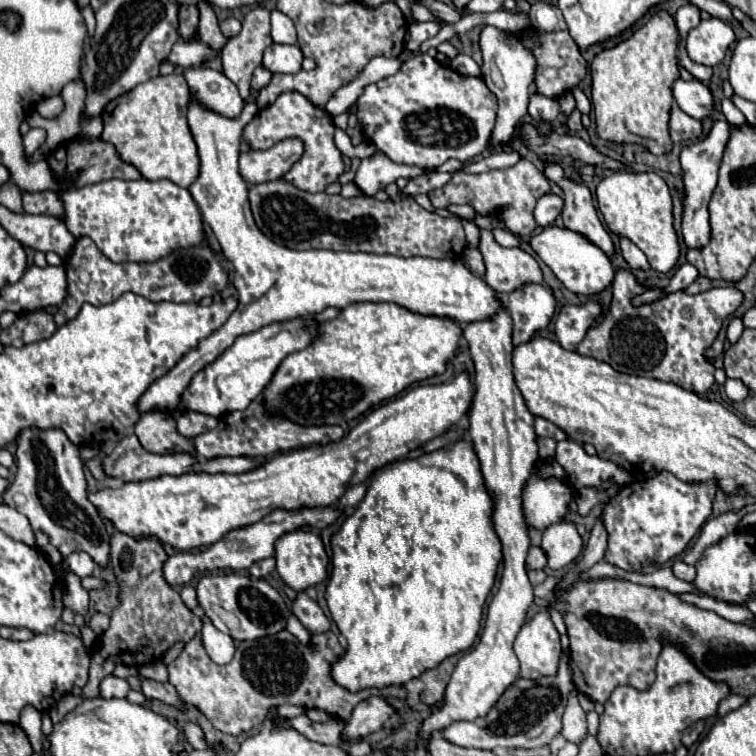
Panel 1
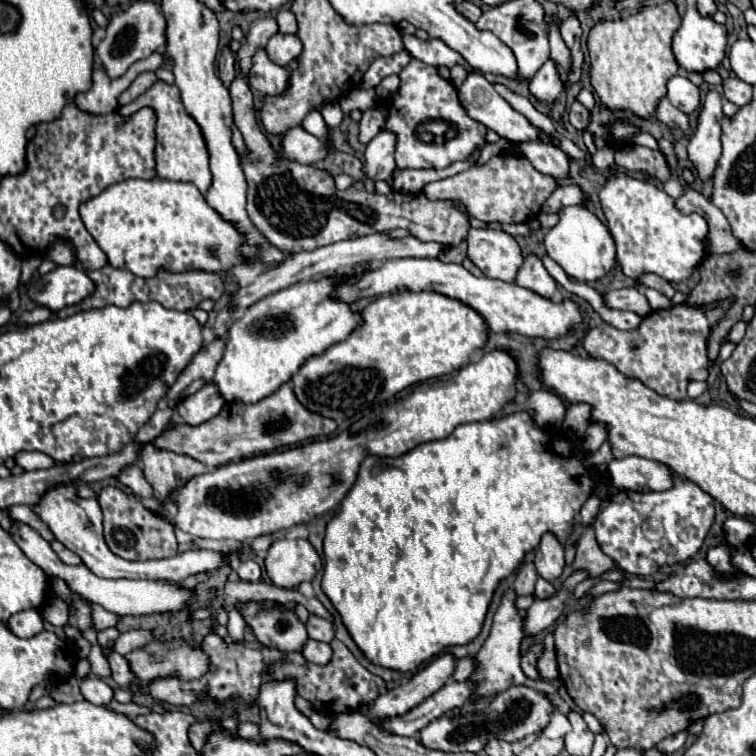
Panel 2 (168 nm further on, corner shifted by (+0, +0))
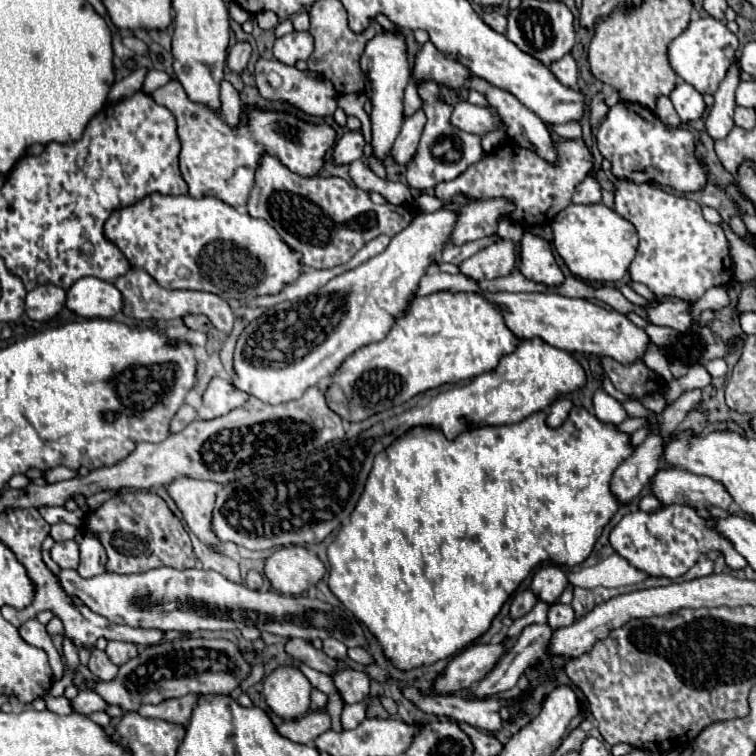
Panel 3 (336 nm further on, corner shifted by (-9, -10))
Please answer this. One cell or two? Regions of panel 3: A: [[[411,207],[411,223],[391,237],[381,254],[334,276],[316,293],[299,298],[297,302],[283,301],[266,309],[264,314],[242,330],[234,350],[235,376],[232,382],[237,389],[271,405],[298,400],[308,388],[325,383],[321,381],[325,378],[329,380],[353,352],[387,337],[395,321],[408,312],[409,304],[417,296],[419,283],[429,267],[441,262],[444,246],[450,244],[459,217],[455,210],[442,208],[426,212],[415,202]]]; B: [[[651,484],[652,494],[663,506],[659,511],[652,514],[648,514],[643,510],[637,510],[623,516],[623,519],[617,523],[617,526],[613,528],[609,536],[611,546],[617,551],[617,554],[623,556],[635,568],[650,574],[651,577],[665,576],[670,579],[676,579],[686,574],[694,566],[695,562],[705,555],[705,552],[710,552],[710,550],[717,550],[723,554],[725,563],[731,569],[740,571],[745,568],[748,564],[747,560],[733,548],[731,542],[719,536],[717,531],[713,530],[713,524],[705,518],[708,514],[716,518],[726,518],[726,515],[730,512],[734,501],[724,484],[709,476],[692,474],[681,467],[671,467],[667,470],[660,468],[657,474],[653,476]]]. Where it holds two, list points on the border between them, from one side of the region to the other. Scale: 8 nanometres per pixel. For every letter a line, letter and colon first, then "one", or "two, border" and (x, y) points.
A: one
B: two, border (663, 505), (672, 503), (690, 505), (700, 515), (704, 516)

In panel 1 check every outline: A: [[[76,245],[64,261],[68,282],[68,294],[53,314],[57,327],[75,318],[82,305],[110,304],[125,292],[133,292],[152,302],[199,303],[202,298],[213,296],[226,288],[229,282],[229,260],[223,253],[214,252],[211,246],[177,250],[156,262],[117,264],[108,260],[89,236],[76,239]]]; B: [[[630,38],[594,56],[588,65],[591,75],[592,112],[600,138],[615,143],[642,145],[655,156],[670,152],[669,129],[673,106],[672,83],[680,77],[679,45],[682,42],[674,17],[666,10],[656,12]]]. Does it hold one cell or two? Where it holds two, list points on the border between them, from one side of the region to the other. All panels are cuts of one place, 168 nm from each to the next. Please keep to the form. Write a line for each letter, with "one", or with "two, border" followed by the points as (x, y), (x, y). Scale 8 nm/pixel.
A: one
B: one

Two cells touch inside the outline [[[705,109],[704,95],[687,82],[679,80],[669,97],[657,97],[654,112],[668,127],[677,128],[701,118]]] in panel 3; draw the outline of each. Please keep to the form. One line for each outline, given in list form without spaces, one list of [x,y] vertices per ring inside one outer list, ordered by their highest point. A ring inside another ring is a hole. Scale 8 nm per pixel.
[[[682,80],[676,83],[674,91],[671,91],[668,98],[674,104],[675,111],[680,116],[683,125],[701,118],[706,109],[704,95]]]
[[[658,96],[654,112],[657,118],[661,119],[661,122],[666,124],[670,128],[677,128],[683,126],[680,116],[675,111],[674,104],[672,104],[670,98],[667,96]]]

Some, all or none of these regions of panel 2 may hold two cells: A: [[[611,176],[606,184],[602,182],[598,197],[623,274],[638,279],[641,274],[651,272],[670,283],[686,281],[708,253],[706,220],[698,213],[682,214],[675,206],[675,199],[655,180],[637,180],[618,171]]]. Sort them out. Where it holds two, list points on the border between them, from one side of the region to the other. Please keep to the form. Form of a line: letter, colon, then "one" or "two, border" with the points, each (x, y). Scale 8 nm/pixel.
A: one

